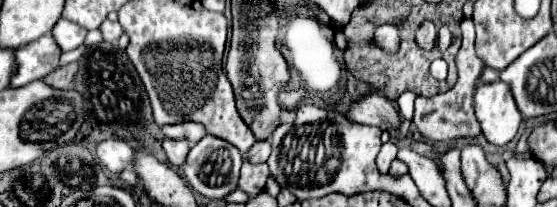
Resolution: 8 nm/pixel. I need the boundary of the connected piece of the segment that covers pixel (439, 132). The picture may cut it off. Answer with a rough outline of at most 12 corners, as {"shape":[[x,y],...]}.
{"shape":[[462,20],[458,82],[416,98],[414,124],[434,142],[474,138],[474,90],[486,64]]}

